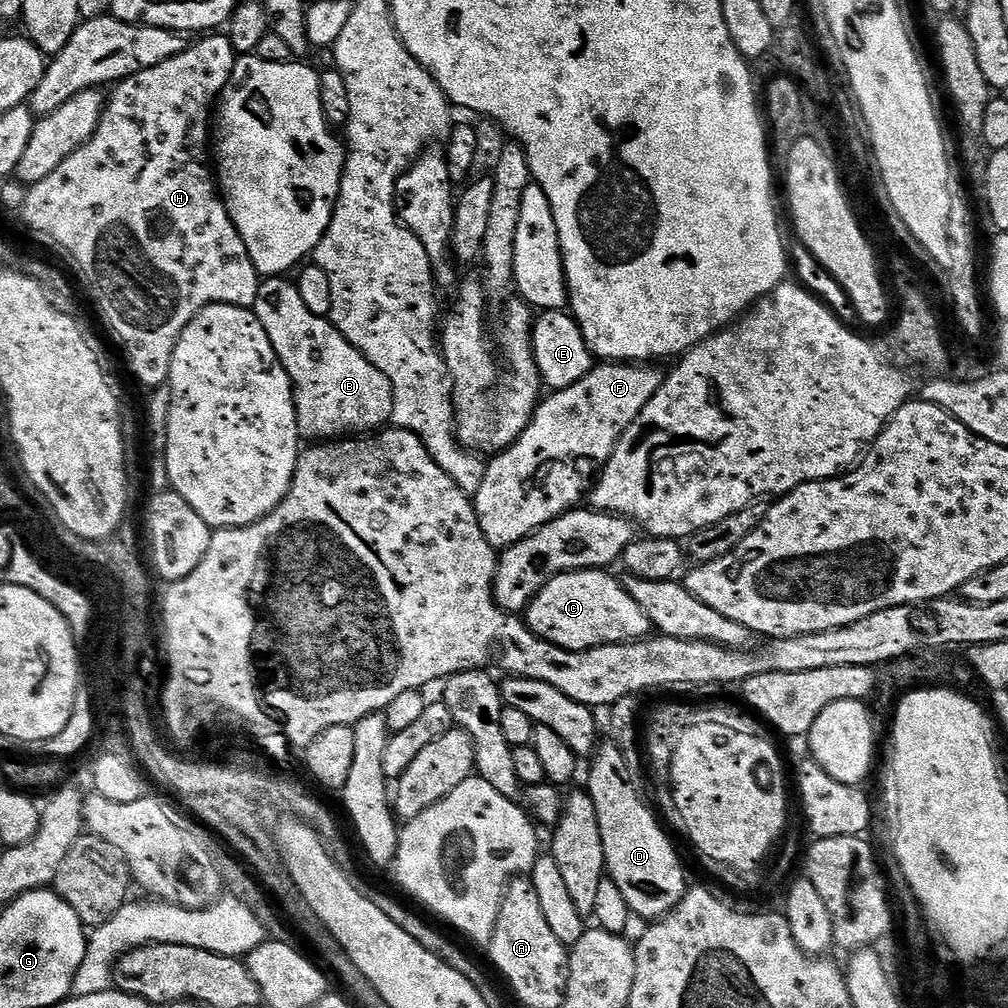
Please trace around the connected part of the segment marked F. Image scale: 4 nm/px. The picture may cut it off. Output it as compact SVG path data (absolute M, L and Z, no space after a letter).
M600 362L593 366L590 374L586 374L586 378L574 382L574 386L553 391L551 394L545 395L543 399L537 403L536 412L533 414L532 420L526 426L523 434L508 447L507 452L493 455L491 459L487 461L488 469L486 470L486 478L482 478L482 486L478 486L478 494L474 497L476 517L482 526L482 534L486 534L486 542L490 542L492 548L503 550L512 544L518 543L519 540L526 539L527 536L531 536L532 533L537 532L542 526L549 524L554 518L558 518L566 512L573 511L573 509L579 505L576 503L578 503L583 496L585 499L586 493L594 483L594 477L603 469L604 463L612 457L612 451L616 448L616 443L620 441L624 431L631 426L634 418L638 418L638 414L644 409L646 402L650 402L650 398L654 398L654 394L662 386L665 373L663 371L659 372L656 368L659 367Z

